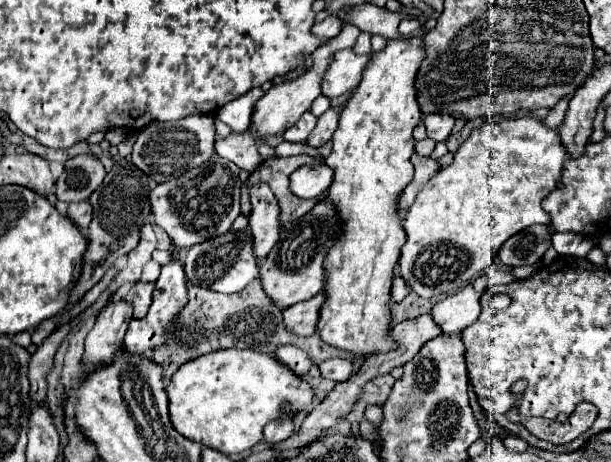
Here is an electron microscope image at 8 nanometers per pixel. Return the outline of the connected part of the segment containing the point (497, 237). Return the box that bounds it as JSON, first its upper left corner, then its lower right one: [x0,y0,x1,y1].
[401,118,569,298]

